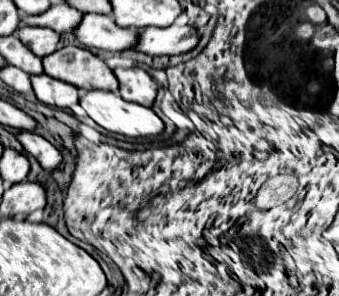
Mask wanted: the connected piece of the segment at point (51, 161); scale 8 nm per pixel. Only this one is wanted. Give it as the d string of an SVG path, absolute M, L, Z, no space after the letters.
M20 132L16 134L18 140L22 142L22 146L26 148L26 152L30 152L44 170L54 172L56 168L60 168L62 164L62 154L58 148L54 148L48 140L44 140L42 136L34 134L34 132Z

